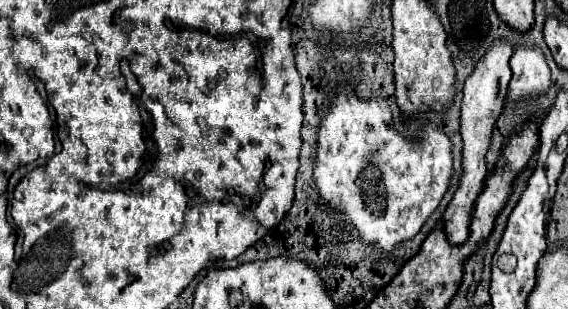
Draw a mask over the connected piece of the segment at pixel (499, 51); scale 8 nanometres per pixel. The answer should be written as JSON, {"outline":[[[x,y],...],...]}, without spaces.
{"outline":[[[496,40],[492,44],[490,52],[476,64],[474,72],[464,82],[462,126],[460,126],[460,134],[462,134],[462,140],[464,140],[462,176],[460,176],[460,184],[458,184],[458,190],[456,190],[452,202],[448,204],[448,208],[442,214],[442,224],[444,224],[442,230],[446,234],[446,240],[452,246],[462,246],[470,236],[470,220],[472,220],[474,204],[476,204],[480,192],[484,190],[484,180],[488,176],[484,156],[486,156],[486,150],[490,146],[490,136],[492,136],[494,124],[496,124],[498,116],[502,114],[506,92],[508,92],[508,82],[512,78],[512,70],[508,66],[510,56],[512,56],[512,46],[506,44],[504,40]]]}

